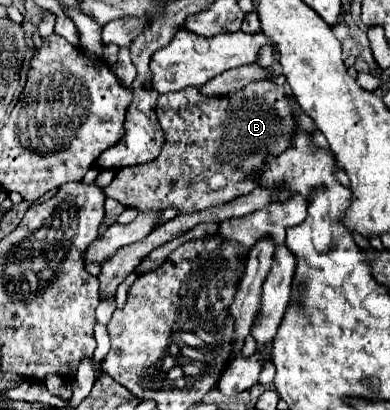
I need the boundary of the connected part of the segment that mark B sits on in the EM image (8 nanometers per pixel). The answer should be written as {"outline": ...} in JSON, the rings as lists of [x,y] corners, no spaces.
{"outline":[[[260,80],[256,84],[246,86],[244,90],[232,92],[230,96],[222,96],[222,98],[206,100],[198,92],[200,92],[198,88],[184,88],[180,92],[158,98],[156,116],[164,130],[166,144],[156,160],[118,170],[112,184],[104,188],[104,194],[108,198],[118,200],[126,208],[134,206],[138,212],[176,208],[178,214],[186,214],[186,212],[198,212],[204,208],[220,206],[238,196],[250,194],[258,186],[258,180],[252,180],[246,176],[258,170],[262,162],[266,160],[266,156],[280,154],[290,146],[292,132],[296,126],[292,106],[290,106],[290,100],[284,96],[282,88],[278,88],[270,80]]]}

